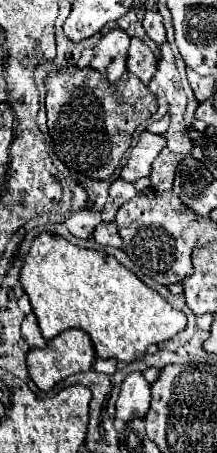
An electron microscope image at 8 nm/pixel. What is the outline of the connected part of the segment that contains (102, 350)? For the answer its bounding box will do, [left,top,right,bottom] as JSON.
[20,233,186,361]

